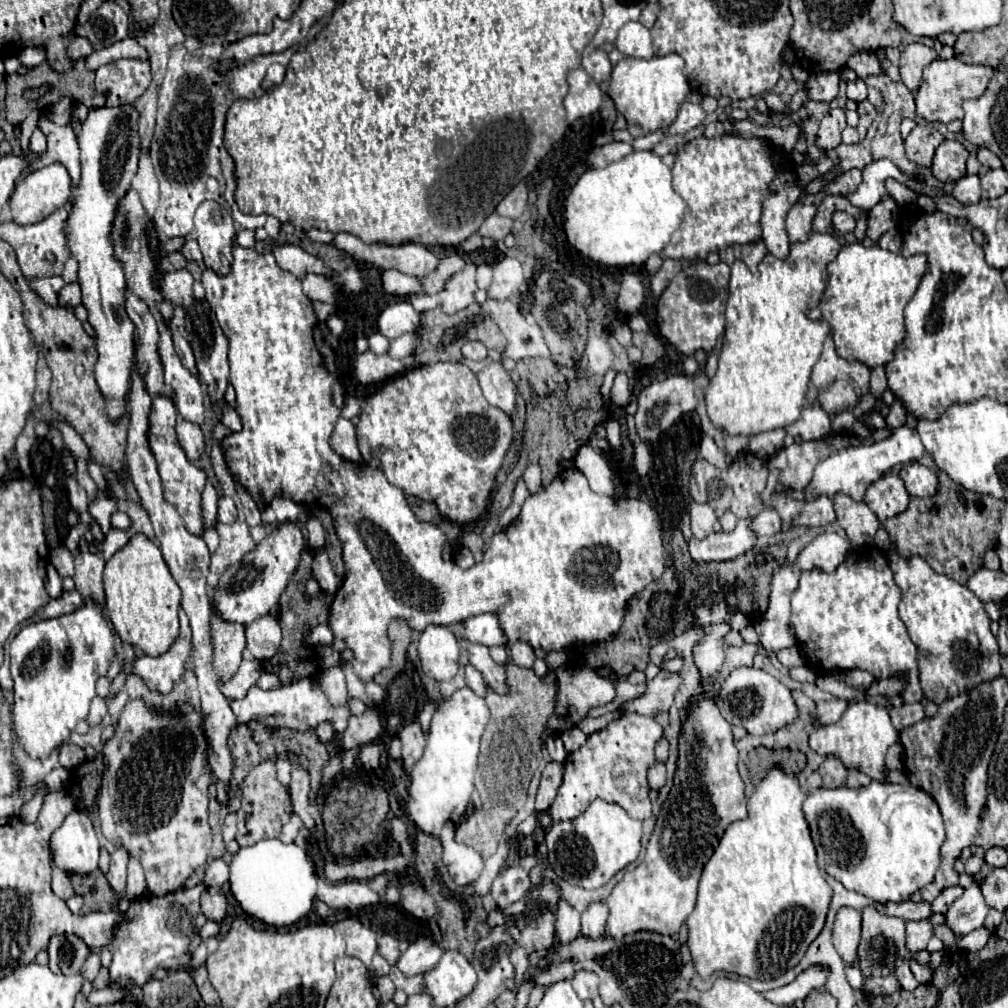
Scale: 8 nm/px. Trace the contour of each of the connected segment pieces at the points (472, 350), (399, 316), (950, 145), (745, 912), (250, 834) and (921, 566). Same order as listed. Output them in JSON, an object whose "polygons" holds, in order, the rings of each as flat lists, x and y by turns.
{"polygons":[[[466,342,462,346,462,356,470,360,484,360,488,356,488,350,482,342]],[[408,300,390,304,388,308,384,308,384,312,378,318,378,330,390,340,406,332,414,332,418,324,420,324,420,314,412,308]],[[944,140,934,154,932,174,940,182,956,182,966,174,968,150,958,140]],[[772,768,748,798,748,818,726,828,718,848,704,866,696,908,686,920,688,948,694,968,702,980,708,980,712,972,718,970,736,972,756,980,778,978,802,960,806,948,820,934,832,898,832,888,816,866,816,850,802,812,804,798,806,794,794,778,786,776,778,768]],[[266,760,262,764,258,764,256,768,252,768,242,786,242,806,238,810,236,842,240,846,252,846,252,844,268,838,270,830,276,830,276,826,286,824,290,820,290,816,292,816,290,794,288,794,288,788,278,782,274,762]],[[894,548,888,552,890,568,894,572,894,580,902,590,900,600,900,618,904,620,910,640,918,646,918,670,920,670,920,684,924,696,934,700,936,704,944,702,946,698,958,696,960,692,978,686,980,682,988,682,1000,674,1000,650,996,636,990,632,990,618,984,610,984,602,966,586,958,584,956,580,934,572,928,562,920,556,902,558]]]}

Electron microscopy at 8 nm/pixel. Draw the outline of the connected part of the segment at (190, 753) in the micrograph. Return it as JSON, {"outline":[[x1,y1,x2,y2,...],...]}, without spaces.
{"outline":[[142,698,130,700,124,706,114,736,104,744,104,772,96,796,96,818,108,842,124,846,130,856,140,860,146,874,146,888,154,896,166,896,178,890,196,868,206,864,212,848,208,786,214,784,214,776,206,750,208,740,202,726,202,712,196,712,192,704,180,704,180,716,172,716,172,712,152,710]]}

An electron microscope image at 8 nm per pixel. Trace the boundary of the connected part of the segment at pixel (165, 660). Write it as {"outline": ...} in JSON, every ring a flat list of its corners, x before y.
{"outline":[[184,610,178,612,180,616,180,634,176,642,170,646,168,652,152,658,152,656,138,656,134,662,134,674,142,676,152,690,158,690,162,694,168,694,174,686,176,680,186,670,186,662,192,654,192,634,190,634,190,624,188,616]]}

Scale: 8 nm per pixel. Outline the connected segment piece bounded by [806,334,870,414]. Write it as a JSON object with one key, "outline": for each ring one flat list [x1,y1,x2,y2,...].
{"outline":[[828,334,826,342,824,342,824,350,820,360,816,362,816,366,812,368,812,376,810,376,810,386,808,386,808,394,806,400,810,404,818,402,828,414,838,414,846,408,852,408,860,402,860,398,868,392,868,382,870,382,870,368,866,364,860,362,846,362,844,358,840,358,834,350,832,344,832,334]]}

